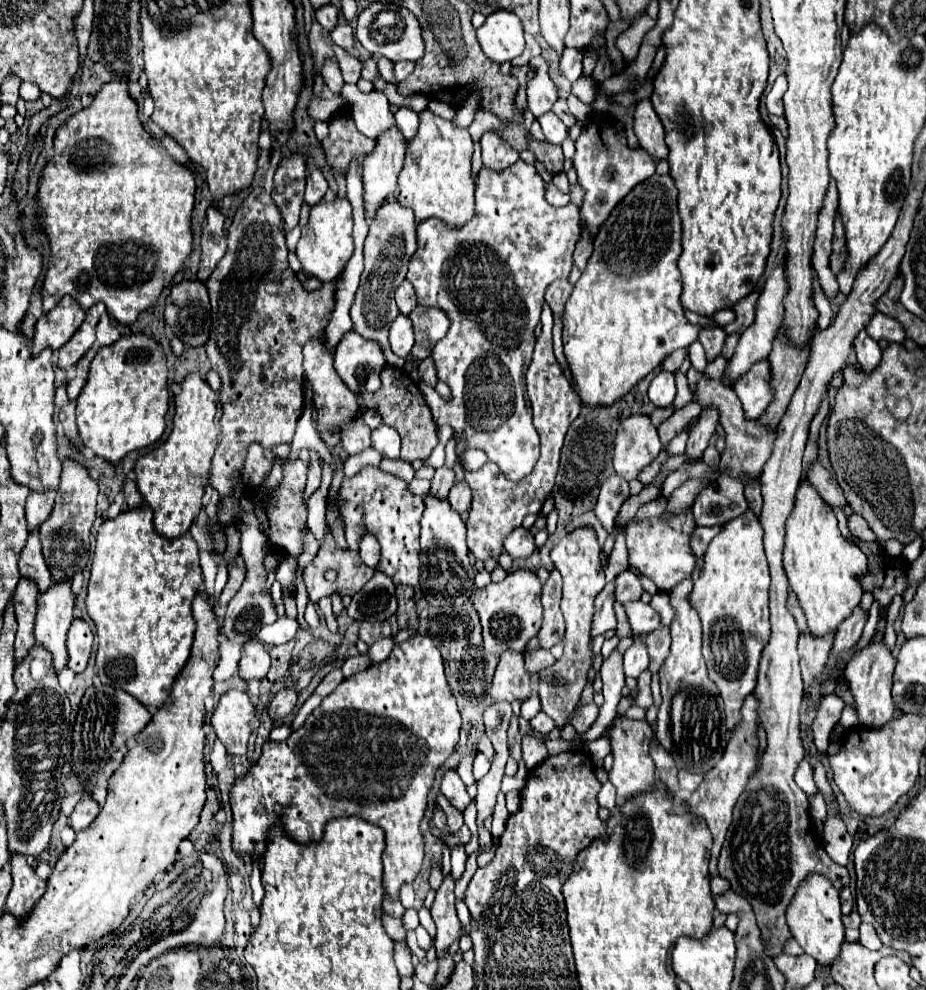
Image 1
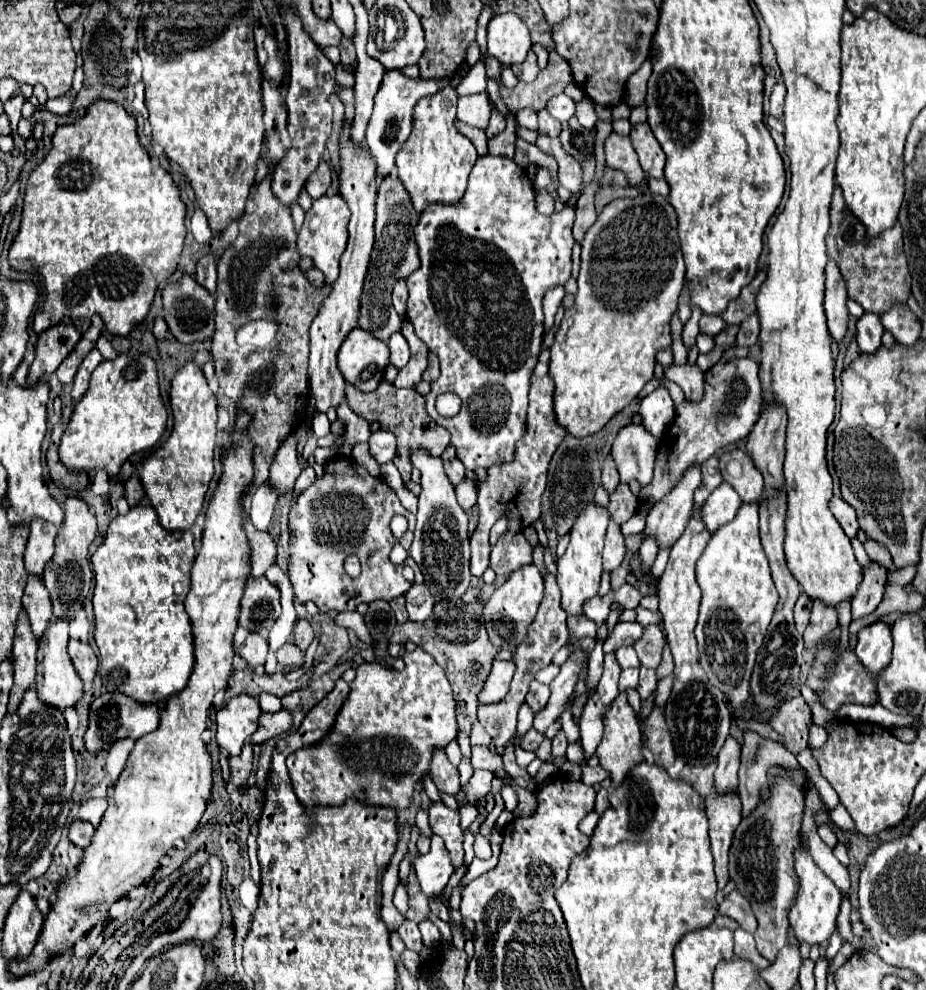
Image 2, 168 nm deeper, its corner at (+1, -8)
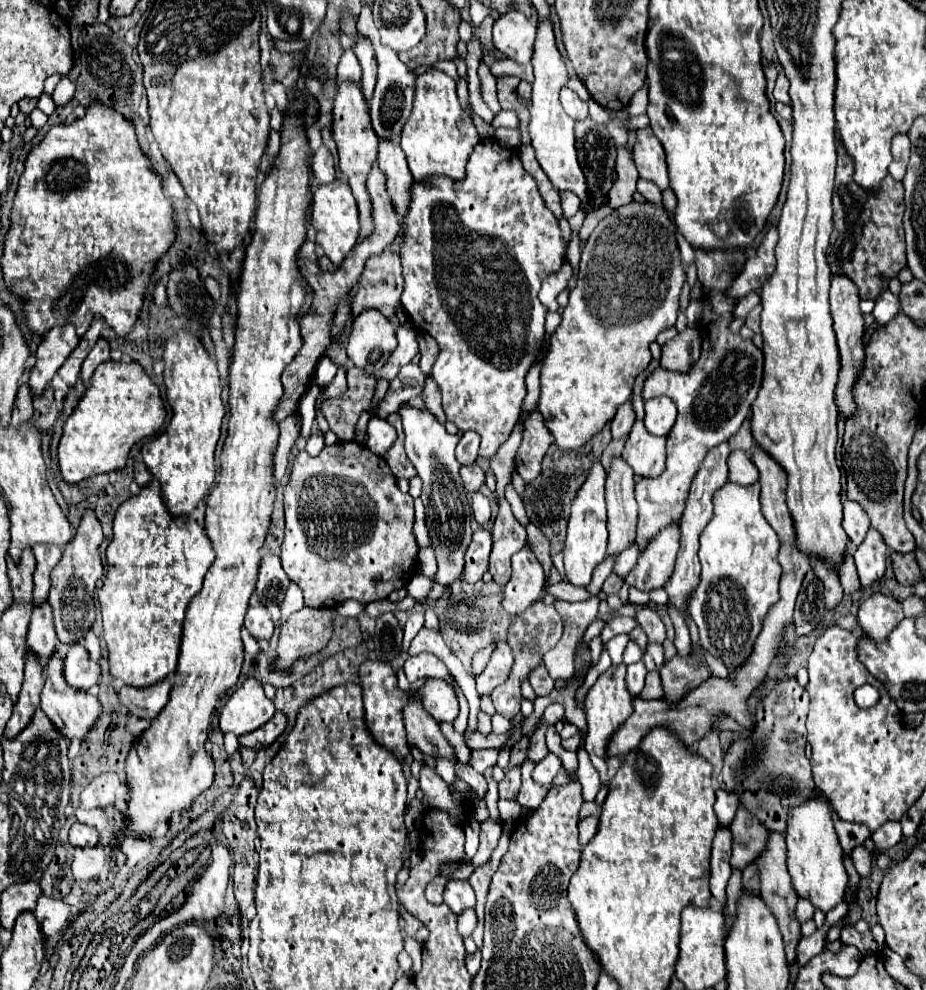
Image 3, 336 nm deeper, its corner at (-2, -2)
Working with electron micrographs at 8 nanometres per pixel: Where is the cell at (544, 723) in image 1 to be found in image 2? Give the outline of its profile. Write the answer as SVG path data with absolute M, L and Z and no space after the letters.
M532 728L532 730L528 730L528 732L524 734L524 738L520 740L520 748L522 748L522 750L528 750L528 752L534 752L534 750L540 746L542 740L544 740L544 734L540 734L540 732L536 732L536 730Z

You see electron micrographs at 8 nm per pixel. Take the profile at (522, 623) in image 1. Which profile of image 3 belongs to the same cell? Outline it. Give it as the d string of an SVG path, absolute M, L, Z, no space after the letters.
M525 546L513 558L513 576L503 588L501 606L507 614L517 616L527 610L527 606L535 604L543 594L545 574L535 554Z

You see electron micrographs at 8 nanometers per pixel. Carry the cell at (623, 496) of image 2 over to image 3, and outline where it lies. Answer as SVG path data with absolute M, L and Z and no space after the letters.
M615 458L611 470L607 472L605 498L607 498L607 528L609 528L609 548L607 556L621 554L635 538L637 524L637 502L633 494L633 470L623 462L623 458Z

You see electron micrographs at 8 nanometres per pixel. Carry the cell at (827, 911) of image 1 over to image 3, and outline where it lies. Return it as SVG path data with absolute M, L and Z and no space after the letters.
M813 798L797 806L795 810L791 810L791 818L787 820L785 840L787 840L787 868L789 868L797 896L809 900L813 908L827 914L839 902L843 902L845 886L849 882L849 876L841 858L841 844L833 828L827 800Z

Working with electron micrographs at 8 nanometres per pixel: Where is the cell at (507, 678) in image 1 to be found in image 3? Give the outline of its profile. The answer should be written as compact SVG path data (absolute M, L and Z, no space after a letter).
M497 642L497 648L495 648L487 668L477 676L479 696L491 694L491 690L495 690L495 686L503 684L511 674L511 666L513 666L511 648L507 646L507 642Z

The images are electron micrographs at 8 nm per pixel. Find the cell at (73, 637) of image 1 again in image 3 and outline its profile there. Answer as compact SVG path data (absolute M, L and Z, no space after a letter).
M73 642L67 656L65 656L65 678L71 686L79 690L89 690L99 682L101 668L97 662L91 660L89 652L83 648L81 642Z

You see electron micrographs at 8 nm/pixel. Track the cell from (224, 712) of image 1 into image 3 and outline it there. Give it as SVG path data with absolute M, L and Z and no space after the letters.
M249 678L235 690L235 694L221 710L219 726L223 734L231 732L235 736L243 736L261 728L273 718L273 714L275 706L263 694L263 686L257 680Z

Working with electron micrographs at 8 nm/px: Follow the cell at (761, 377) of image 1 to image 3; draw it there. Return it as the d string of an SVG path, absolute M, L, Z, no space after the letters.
M695 250L697 256L697 276L705 290L709 290L709 298L703 304L703 320L699 324L699 332L703 338L701 358L689 370L689 374L669 372L665 368L657 368L647 380L643 388L643 398L669 396L677 410L677 422L667 436L667 468L657 478L641 478L637 488L637 504L639 504L639 520L637 520L637 544L639 552L643 552L647 540L655 536L665 524L679 520L685 508L685 498L689 494L691 478L695 478L695 470L699 470L707 452L721 442L727 442L741 428L743 420L751 412L751 404L757 398L763 378L763 354L753 346L751 340L743 340L739 334L729 332L729 324L733 320L735 302L723 296L723 290L729 282L735 280L737 272L743 268L747 256L745 252L705 252Z

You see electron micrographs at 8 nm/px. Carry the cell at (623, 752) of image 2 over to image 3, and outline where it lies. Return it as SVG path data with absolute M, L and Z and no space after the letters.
M625 664L611 666L605 674L599 676L599 680L593 684L593 688L585 698L585 714L587 714L587 728L589 728L585 738L587 752L597 754L599 758L607 758L605 756L607 742L611 740L615 730L619 730L619 726L623 726L623 722L631 716L631 710L633 710L633 696L625 686Z

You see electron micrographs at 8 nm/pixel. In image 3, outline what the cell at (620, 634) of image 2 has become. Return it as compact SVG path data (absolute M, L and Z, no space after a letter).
M617 616L615 620L611 620L609 624L605 624L603 632L601 632L601 638L603 642L607 644L613 636L617 634L631 634L633 628L637 626L637 620L635 618L627 618L627 616Z

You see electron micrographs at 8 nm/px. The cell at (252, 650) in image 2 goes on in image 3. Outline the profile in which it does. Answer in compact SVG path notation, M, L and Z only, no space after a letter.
M253 602L245 614L245 628L255 640L271 640L273 620L261 602Z

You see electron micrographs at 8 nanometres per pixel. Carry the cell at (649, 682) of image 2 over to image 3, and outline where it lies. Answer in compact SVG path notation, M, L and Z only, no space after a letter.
M649 644L643 656L647 670L661 670L663 666L663 646L661 644Z

